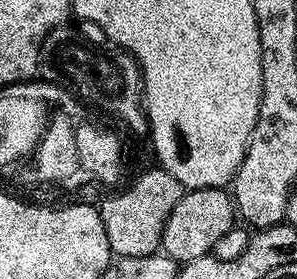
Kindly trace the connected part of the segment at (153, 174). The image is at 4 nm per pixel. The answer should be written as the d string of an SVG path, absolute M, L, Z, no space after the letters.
M160 166L152 167L139 173L118 196L109 196L99 204L103 230L107 230L109 250L114 257L143 258L161 248L167 218L175 210L183 189L175 174Z

